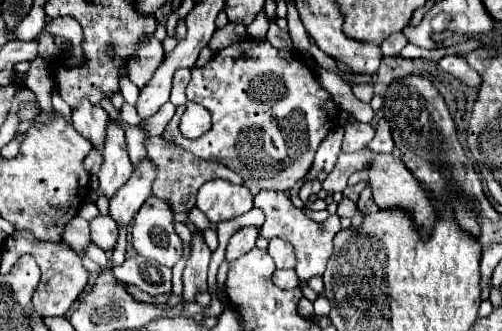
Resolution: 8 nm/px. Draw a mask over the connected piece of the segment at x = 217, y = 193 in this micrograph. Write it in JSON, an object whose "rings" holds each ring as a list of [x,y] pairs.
{"rings":[[[209,180],[197,194],[197,208],[201,208],[209,222],[217,224],[249,212],[253,208],[253,194],[245,186]]]}

